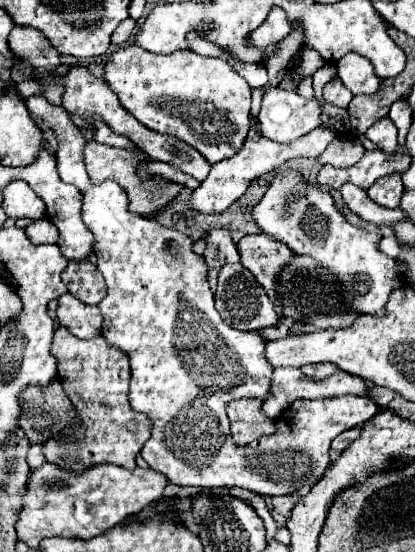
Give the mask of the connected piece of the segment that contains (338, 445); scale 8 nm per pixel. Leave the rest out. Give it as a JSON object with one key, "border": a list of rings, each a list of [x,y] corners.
{"border":[[[350,428],[350,430],[344,430],[342,434],[338,434],[334,440],[332,440],[332,448],[334,450],[338,450],[338,452],[342,452],[342,450],[346,450],[356,438],[360,436],[360,428]]]}

